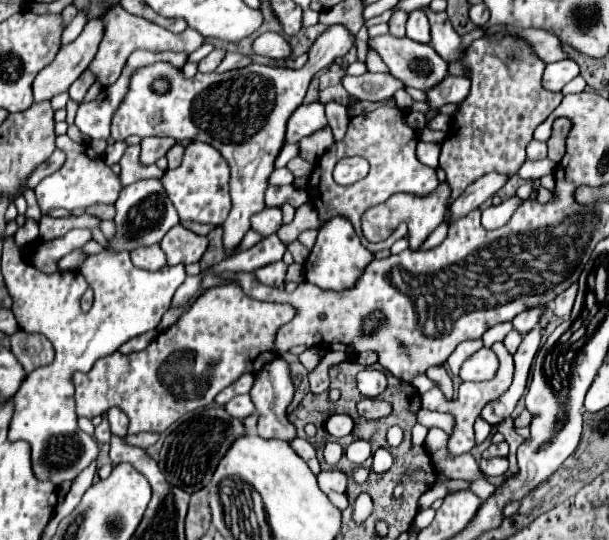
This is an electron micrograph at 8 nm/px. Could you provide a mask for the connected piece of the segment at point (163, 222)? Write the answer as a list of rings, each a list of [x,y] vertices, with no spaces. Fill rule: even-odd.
[[[143,178],[131,186],[125,186],[119,192],[115,208],[117,208],[117,214],[115,214],[117,234],[111,240],[111,250],[115,252],[119,250],[131,252],[139,246],[157,244],[175,224],[181,224],[177,210],[171,206],[171,200],[167,198],[167,192],[163,190],[161,178]]]

